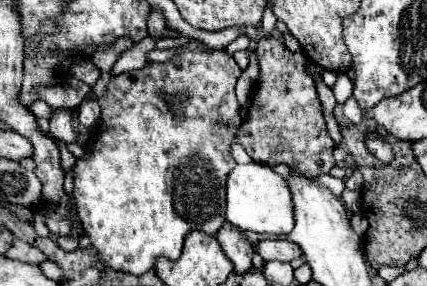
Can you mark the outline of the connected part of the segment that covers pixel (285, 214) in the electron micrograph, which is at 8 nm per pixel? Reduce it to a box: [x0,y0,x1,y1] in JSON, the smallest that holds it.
[226,163,294,235]

